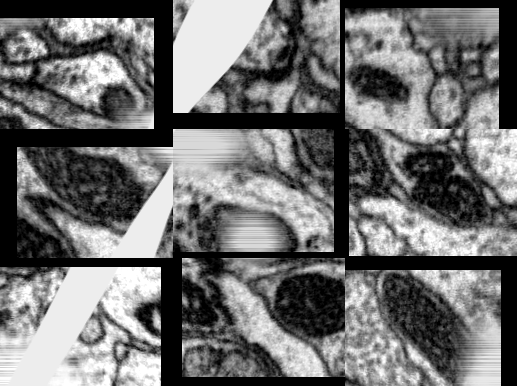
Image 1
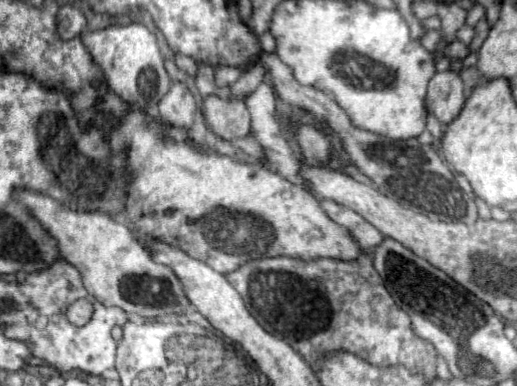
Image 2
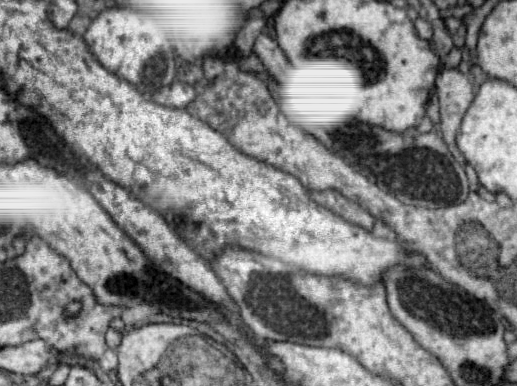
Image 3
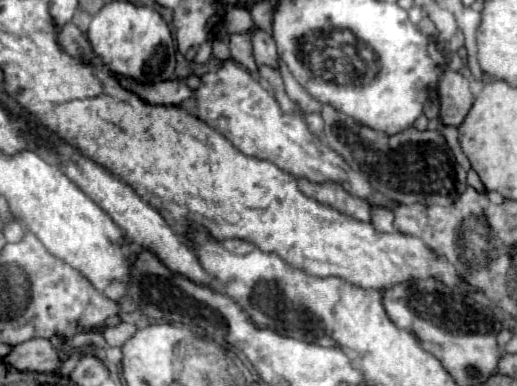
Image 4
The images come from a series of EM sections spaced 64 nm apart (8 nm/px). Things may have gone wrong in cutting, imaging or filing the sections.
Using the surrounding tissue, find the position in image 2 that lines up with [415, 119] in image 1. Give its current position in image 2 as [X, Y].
[411, 108]

